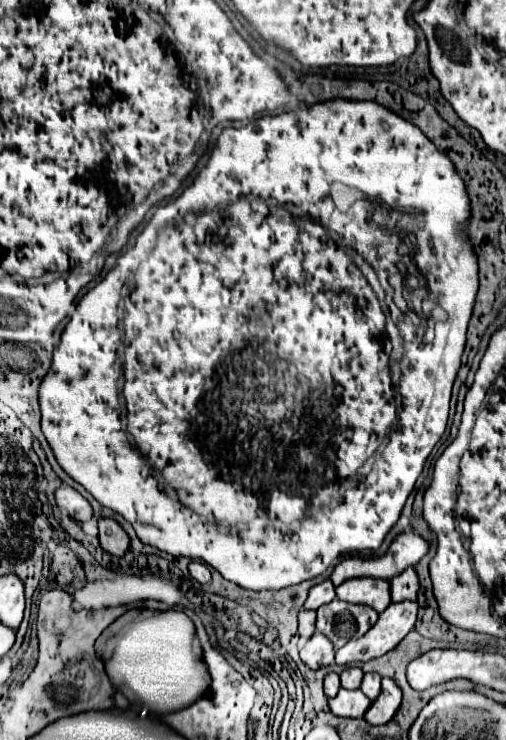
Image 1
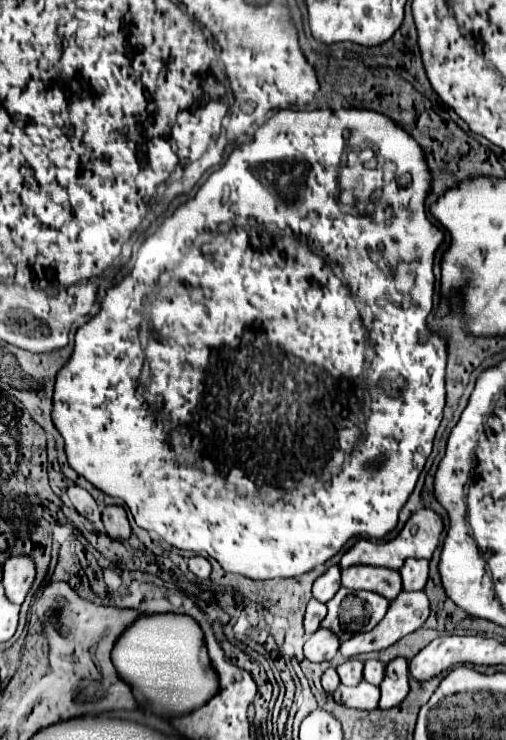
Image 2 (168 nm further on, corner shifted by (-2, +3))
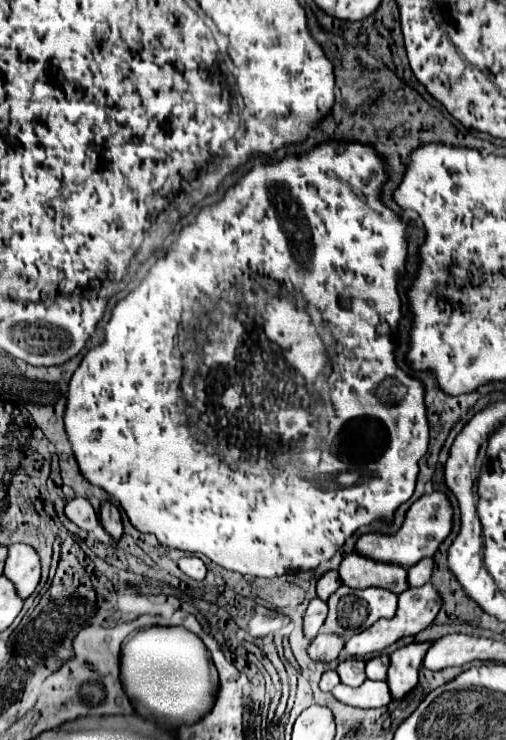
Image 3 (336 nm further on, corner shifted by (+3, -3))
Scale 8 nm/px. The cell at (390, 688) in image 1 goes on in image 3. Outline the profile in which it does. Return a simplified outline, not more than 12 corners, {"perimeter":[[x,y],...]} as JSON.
{"perimeter":[[413,642],[391,654],[387,684],[393,700],[417,686],[429,646]]}

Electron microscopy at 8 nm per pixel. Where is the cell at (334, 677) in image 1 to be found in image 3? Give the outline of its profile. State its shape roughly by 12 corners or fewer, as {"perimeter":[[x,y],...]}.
{"perimeter":[[335,670],[323,674],[319,688],[331,692],[339,684]]}

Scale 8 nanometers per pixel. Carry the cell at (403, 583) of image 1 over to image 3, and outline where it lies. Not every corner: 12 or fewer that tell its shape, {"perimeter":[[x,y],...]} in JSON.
{"perimeter":[[433,558],[419,560],[407,572],[411,588],[423,586],[431,578]]}

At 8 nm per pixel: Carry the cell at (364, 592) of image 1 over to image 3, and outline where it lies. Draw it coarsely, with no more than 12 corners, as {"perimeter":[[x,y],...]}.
{"perimeter":[[351,552],[339,566],[349,588],[405,592],[407,570]]}

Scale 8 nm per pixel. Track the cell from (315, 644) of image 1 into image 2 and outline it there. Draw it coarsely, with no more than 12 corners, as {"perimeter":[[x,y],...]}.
{"perimeter":[[316,630],[304,644],[310,662],[332,660],[340,640],[332,630]]}

